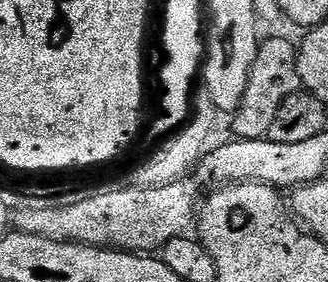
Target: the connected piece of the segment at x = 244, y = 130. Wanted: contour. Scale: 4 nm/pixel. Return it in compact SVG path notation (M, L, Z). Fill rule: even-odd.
M264 38L259 44L257 61L253 61L253 73L249 73L249 85L245 85L245 97L233 112L234 134L241 139L266 139L269 125L273 125L273 117L277 109L281 109L285 97L300 89L299 53L296 44L291 44L287 39Z

